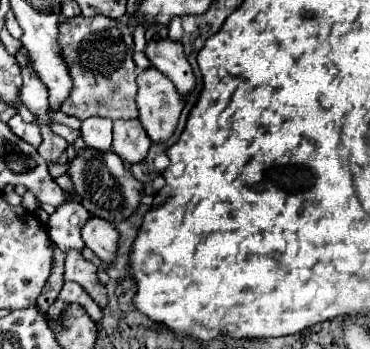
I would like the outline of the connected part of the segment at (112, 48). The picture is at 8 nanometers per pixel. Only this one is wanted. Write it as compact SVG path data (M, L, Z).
M76 16L60 24L58 42L62 42L62 52L66 56L66 64L70 64L70 76L74 80L74 92L62 106L64 114L80 120L90 116L102 116L110 120L138 118L136 64L132 60L134 40L132 28L128 28L124 20L110 20L106 16Z

